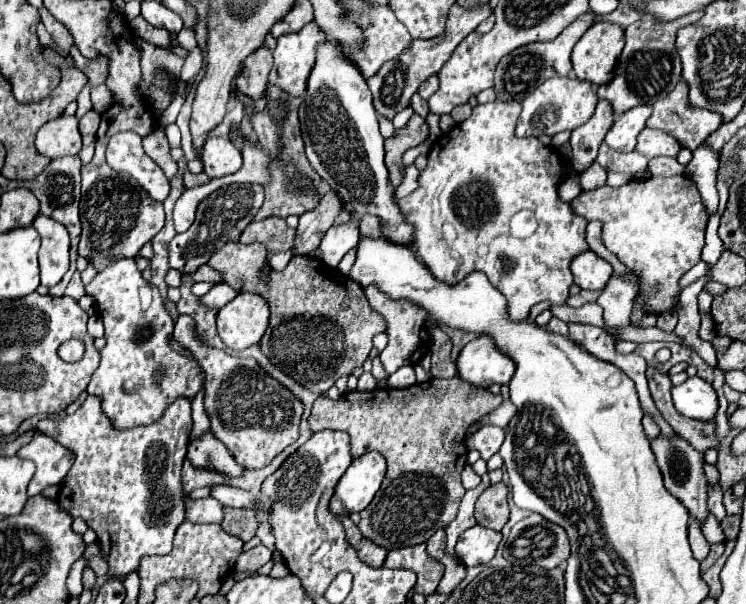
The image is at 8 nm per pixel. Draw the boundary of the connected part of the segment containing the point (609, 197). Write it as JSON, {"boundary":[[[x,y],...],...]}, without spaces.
{"boundary":[[[671,176],[671,178],[631,180],[619,188],[603,186],[589,192],[581,192],[575,200],[571,200],[571,210],[577,216],[589,218],[589,220],[601,220],[605,248],[613,252],[625,266],[635,270],[643,278],[645,286],[659,284],[657,296],[649,296],[645,300],[647,310],[655,314],[669,310],[673,304],[673,298],[679,294],[679,278],[701,260],[701,248],[705,244],[703,236],[707,226],[707,214],[695,182],[691,182],[691,178],[687,176]]]}

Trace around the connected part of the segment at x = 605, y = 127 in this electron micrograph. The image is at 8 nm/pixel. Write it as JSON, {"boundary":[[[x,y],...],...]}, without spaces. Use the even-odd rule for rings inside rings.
{"boundary":[[[599,100],[595,114],[583,126],[579,126],[571,132],[573,166],[577,172],[585,170],[595,160],[599,144],[603,142],[611,124],[613,124],[611,104],[607,100]]]}

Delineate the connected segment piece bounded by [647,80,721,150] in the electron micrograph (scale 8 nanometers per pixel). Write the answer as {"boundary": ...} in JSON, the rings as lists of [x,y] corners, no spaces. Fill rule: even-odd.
{"boundary":[[[681,80],[675,86],[675,90],[671,90],[671,94],[667,94],[663,100],[657,100],[653,104],[653,112],[647,120],[647,126],[655,128],[655,130],[663,130],[663,132],[671,134],[683,148],[695,150],[709,134],[713,134],[721,126],[721,118],[719,118],[719,114],[715,114],[711,110],[691,106],[689,96],[687,96],[687,82]]]}

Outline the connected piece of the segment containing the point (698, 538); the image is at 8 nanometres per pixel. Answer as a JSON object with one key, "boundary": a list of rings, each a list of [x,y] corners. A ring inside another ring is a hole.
{"boundary":[[[692,517],[689,520],[688,540],[694,557],[704,560],[709,553],[709,543],[702,534],[701,524]]]}

